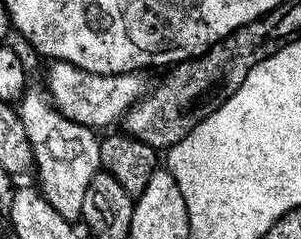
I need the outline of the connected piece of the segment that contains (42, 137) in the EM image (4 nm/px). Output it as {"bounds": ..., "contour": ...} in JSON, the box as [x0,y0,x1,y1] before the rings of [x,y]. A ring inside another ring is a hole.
{"bounds":[17,94,101,220],"contour":[[[24,94],[17,106],[19,119],[25,124],[25,132],[31,141],[37,170],[39,166],[37,186],[58,214],[75,220],[81,215],[81,204],[85,204],[85,188],[89,188],[89,180],[101,170],[100,139],[95,138],[96,131],[92,127],[69,120],[54,106],[50,97],[40,94]]]}

